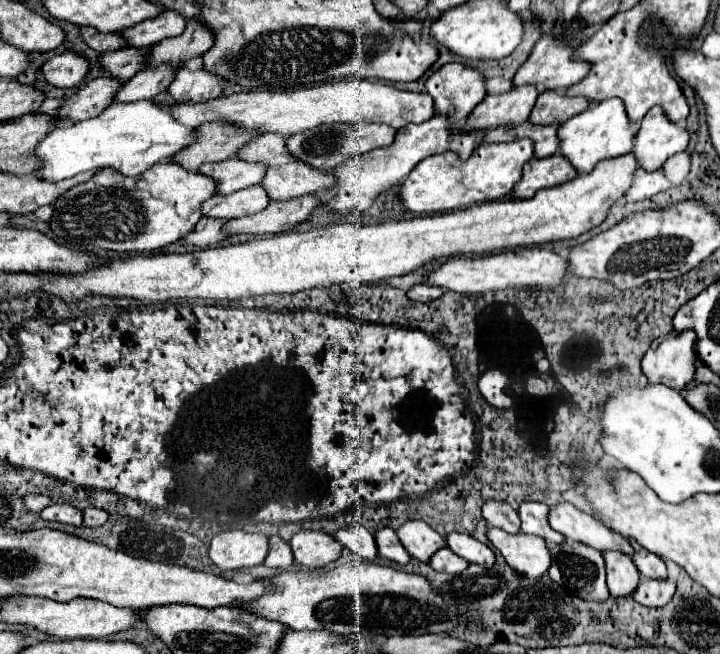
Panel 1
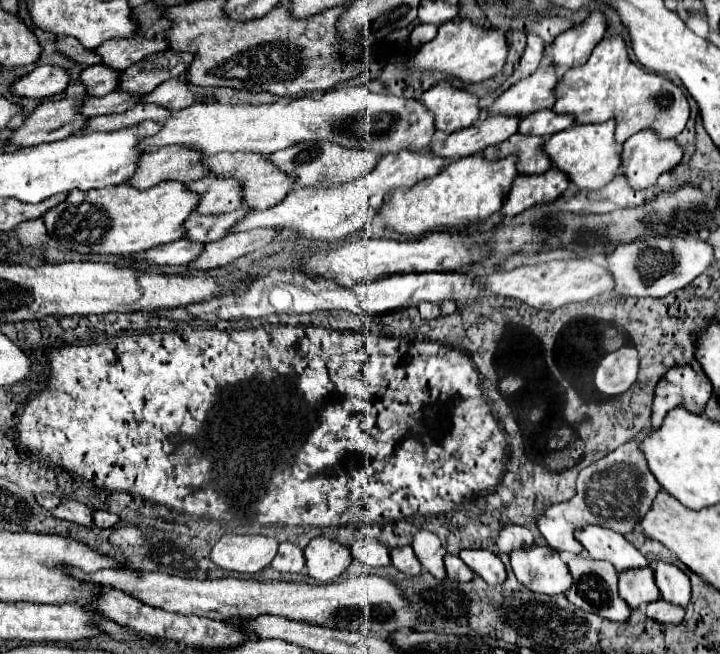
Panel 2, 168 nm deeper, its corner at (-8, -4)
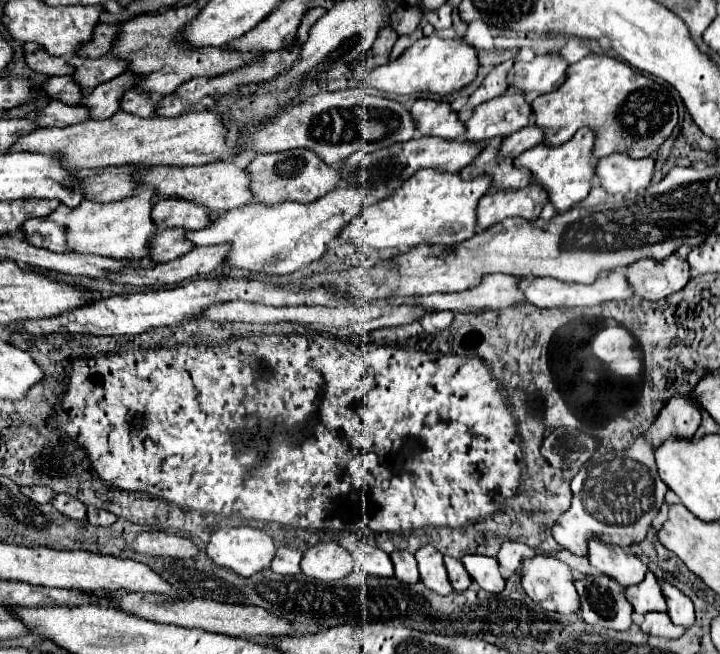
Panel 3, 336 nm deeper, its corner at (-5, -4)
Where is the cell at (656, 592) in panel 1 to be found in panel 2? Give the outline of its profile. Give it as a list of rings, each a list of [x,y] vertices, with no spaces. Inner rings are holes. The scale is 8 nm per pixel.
[[[659,599],[659,601],[653,601],[647,605],[645,609],[647,617],[659,621],[659,623],[681,623],[683,615],[685,615],[685,609],[679,609],[679,605],[667,605],[667,601]]]

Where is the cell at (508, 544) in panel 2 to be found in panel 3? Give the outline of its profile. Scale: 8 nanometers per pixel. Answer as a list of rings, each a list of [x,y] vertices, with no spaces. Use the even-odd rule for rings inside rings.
[[[514,541],[504,543],[500,553],[498,553],[498,563],[500,563],[502,577],[506,579],[506,577],[512,577],[512,575],[520,573],[522,561],[532,559],[534,555],[536,555],[536,551],[530,549],[528,545],[524,545],[524,543],[514,543]]]

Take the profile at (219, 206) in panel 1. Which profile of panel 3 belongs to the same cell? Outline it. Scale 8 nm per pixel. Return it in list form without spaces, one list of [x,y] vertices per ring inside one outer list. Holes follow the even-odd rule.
[[[166,229],[152,237],[148,249],[150,249],[148,257],[156,263],[162,263],[162,261],[172,261],[186,255],[192,249],[192,245],[190,241],[186,241],[180,229]]]

